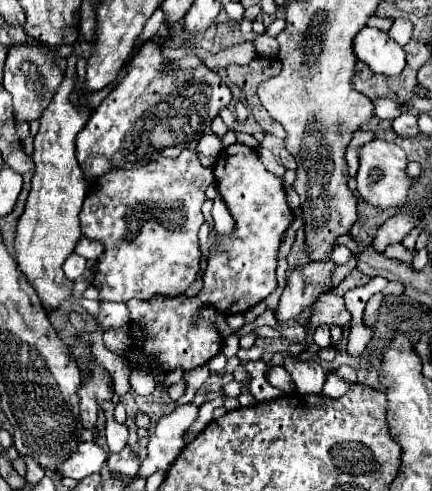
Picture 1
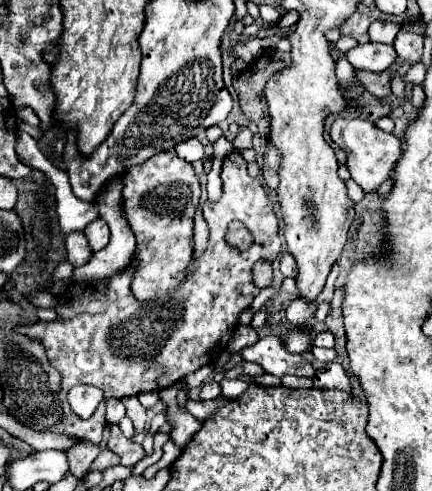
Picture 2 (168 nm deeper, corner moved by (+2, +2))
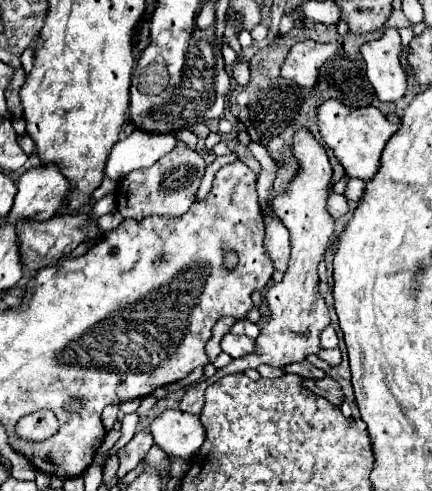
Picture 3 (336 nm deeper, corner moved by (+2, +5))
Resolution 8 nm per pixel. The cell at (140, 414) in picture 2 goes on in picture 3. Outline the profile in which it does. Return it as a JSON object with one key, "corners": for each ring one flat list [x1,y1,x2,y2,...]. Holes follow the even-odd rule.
{"corners":[[112,429,106,433,103,443,101,444,100,448,97,450,97,454,105,454,108,450,110,450,114,444,118,441,121,437,120,430]]}

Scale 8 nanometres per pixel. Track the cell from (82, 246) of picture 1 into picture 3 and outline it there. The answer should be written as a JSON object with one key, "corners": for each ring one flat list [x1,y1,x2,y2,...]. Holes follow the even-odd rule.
{"corners":[[110,212,110,214,104,214,104,216,100,216,100,220,98,220,98,226,100,226,100,230,106,234,106,232,110,232,110,230,114,230,114,228,118,228,120,224,122,224,122,216,120,216,120,212]]}

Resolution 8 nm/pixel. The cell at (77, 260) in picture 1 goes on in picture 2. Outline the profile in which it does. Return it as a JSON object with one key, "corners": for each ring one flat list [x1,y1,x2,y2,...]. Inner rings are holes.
{"corners":[[75,231,70,233,66,239,66,259,78,267,84,265,90,259,90,251,88,251,88,242,83,231]]}

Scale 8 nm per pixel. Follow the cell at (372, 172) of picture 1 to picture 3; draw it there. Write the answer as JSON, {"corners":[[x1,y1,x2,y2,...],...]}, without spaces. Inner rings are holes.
{"corners":[[326,100,318,106,318,130,322,142,328,148,332,148,334,156,344,166,344,172,348,176,370,180,378,172,382,150,390,136,398,130,398,124,388,122,386,116,378,112,374,106,346,108,340,100]]}

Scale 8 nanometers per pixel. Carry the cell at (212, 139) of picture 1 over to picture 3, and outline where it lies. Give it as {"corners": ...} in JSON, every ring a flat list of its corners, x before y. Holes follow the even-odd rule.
{"corners":[[138,128,114,144,110,158,106,162,106,176,114,182,120,182,128,172,136,168,148,168,158,162,164,154,168,154,176,144,172,134,152,134,140,132]]}

